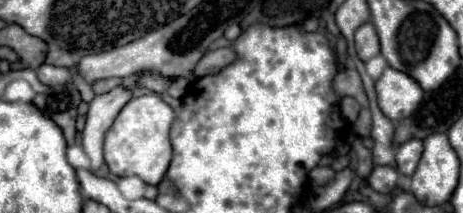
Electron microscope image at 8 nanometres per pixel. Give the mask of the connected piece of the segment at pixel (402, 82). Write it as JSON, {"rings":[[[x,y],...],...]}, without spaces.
{"rings":[[[385,68],[383,76],[377,80],[377,100],[379,108],[389,120],[399,120],[411,116],[423,98],[423,88],[405,72],[395,68]]]}

